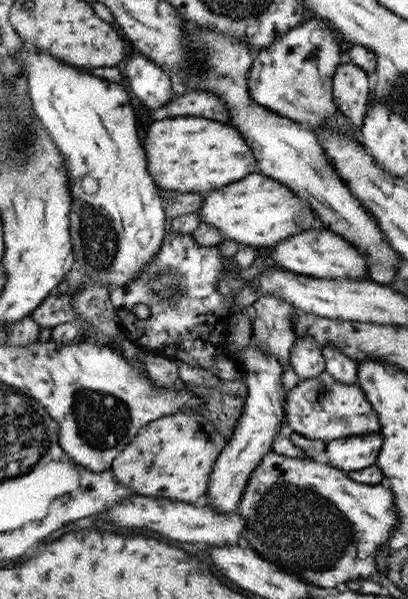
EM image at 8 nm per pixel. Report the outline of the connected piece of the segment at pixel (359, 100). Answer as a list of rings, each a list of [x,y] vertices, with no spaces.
[[[343,61],[339,64],[334,76],[334,98],[343,118],[347,118],[347,122],[357,126],[360,131],[365,124],[371,98],[367,73],[355,63]]]

